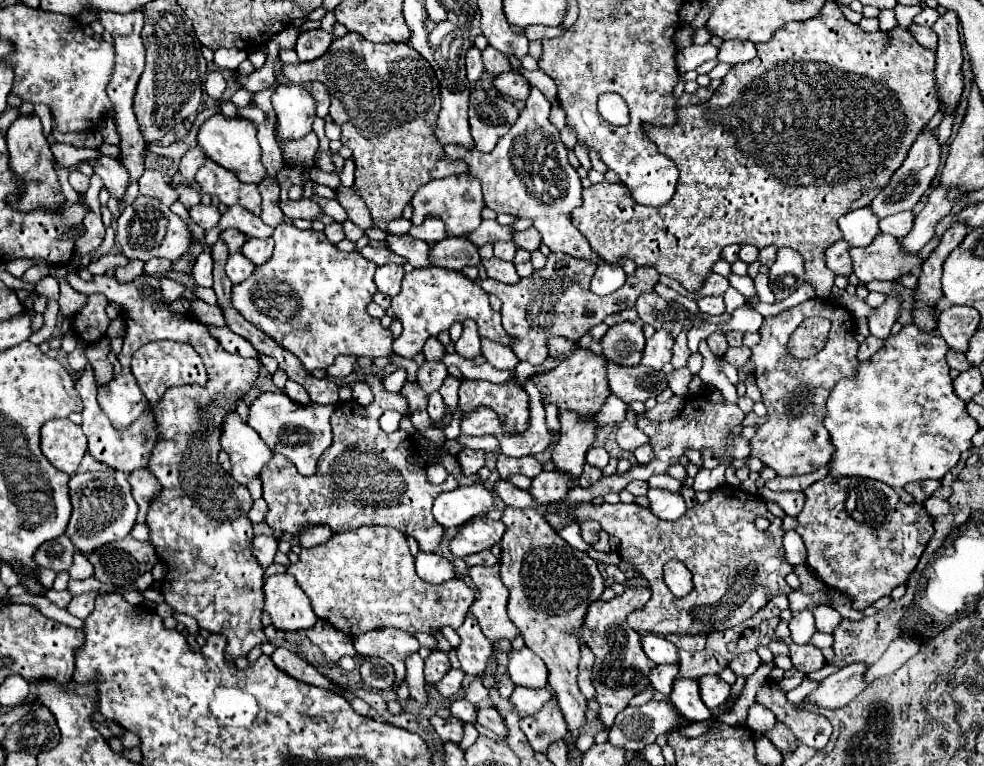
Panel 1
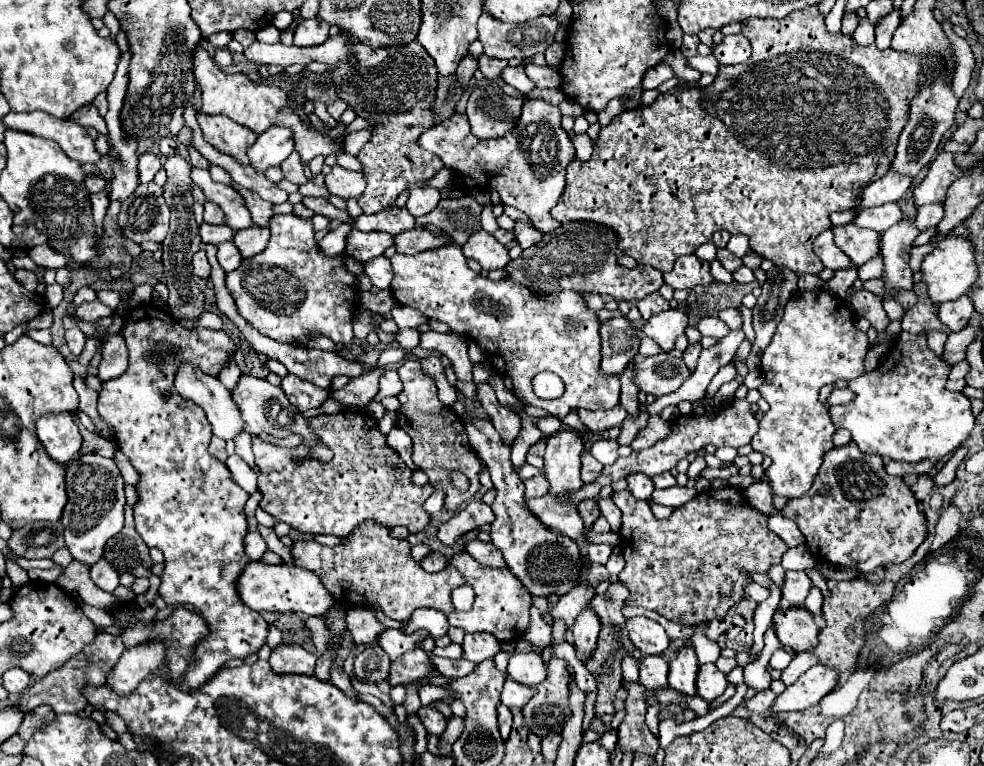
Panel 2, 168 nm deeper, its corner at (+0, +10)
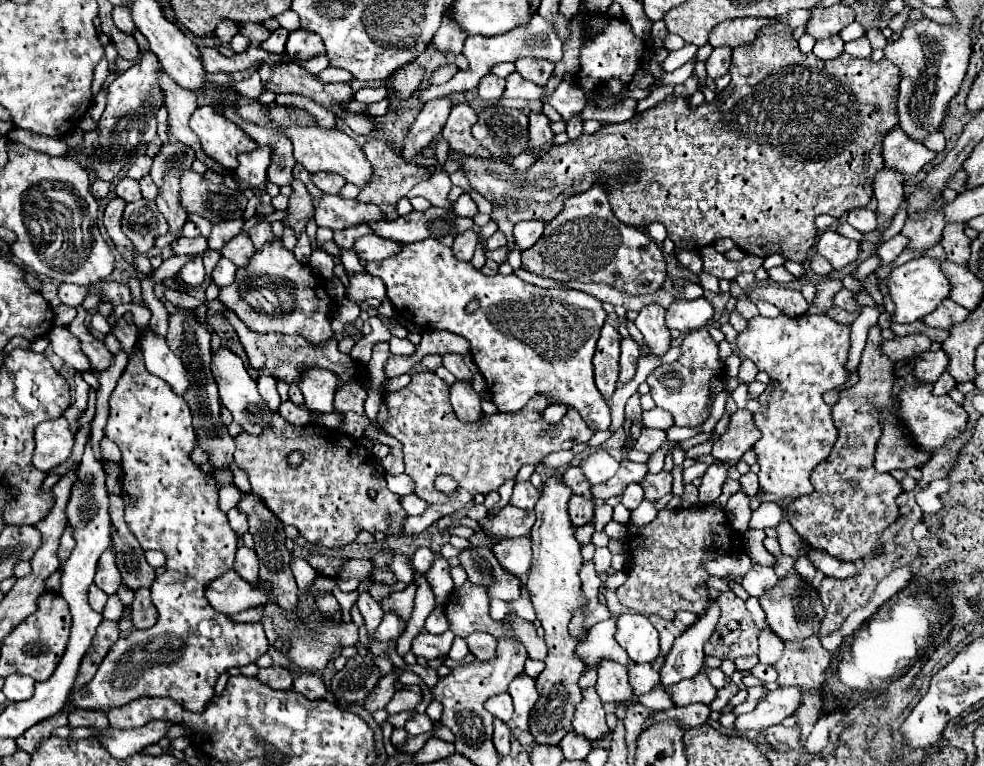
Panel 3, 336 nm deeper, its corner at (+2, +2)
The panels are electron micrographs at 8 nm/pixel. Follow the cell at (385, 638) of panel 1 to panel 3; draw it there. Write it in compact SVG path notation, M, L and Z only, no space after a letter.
M272 666L262 668L256 678L274 690L290 690L292 688L292 674L286 668L272 668Z

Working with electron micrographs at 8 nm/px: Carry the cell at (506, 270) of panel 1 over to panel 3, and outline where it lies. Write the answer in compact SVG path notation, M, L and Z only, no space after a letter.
M470 230L470 232L462 232L454 238L454 244L452 244L452 252L458 260L464 260L464 262L470 262L472 260L472 254L474 254L474 248L476 248L476 232Z

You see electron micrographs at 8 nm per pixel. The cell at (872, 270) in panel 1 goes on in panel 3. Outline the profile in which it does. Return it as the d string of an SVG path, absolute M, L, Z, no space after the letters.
M826 230L820 234L816 252L822 254L836 270L840 270L858 258L858 242L844 238L834 230Z

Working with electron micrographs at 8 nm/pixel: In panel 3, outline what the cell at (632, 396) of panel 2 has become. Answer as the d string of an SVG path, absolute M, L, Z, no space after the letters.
M622 338L620 342L620 382L628 382L632 380L634 372L636 372L636 364L638 364L638 356L640 356L640 346L636 344L634 338Z

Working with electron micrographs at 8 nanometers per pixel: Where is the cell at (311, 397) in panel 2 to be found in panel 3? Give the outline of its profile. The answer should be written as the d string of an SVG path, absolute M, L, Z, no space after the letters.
M286 400L286 402L280 404L278 414L280 414L284 420L288 420L288 424L292 424L292 426L304 426L304 424L308 424L312 412L310 412L306 406L296 406L296 404L292 404L290 400Z

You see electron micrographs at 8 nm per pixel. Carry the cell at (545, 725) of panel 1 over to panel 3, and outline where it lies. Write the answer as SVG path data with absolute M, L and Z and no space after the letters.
M552 476L542 488L542 496L534 508L536 524L532 526L532 568L528 572L526 590L528 598L536 610L536 618L542 622L544 638L548 644L546 668L536 678L536 688L540 698L530 716L530 734L538 744L560 744L560 740L572 730L574 708L582 700L578 678L586 670L582 658L574 652L582 642L576 636L570 636L568 624L578 608L586 606L586 596L582 596L578 570L582 566L580 544L574 538L574 526L568 518L568 500L572 492L562 484L560 478Z

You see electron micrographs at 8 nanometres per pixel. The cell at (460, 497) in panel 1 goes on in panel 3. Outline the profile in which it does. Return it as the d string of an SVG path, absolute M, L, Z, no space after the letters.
M408 494L408 496L402 496L400 498L400 504L404 508L404 512L408 516L420 516L424 510L426 510L426 502L414 494Z

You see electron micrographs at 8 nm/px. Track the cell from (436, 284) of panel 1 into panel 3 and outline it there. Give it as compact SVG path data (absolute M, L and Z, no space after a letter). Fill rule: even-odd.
M434 238L404 244L402 250L394 256L378 262L368 262L366 270L384 280L386 294L398 318L414 322L424 330L450 330L454 334L464 336L470 342L470 352L480 374L486 380L490 400L496 404L500 412L516 412L524 408L536 392L546 392L554 400L574 406L592 430L608 430L610 408L594 384L592 368L592 356L596 350L596 340L606 320L606 312L602 308L602 302L594 296L564 286L530 286L516 274L484 276L470 262L456 260L452 250ZM474 296L478 296L480 308L474 314L466 314L464 308Z

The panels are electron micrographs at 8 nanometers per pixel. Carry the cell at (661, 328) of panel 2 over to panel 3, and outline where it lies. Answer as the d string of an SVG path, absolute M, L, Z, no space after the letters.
M704 298L696 300L676 300L666 310L666 326L670 330L690 332L696 326L706 326L714 314L714 306Z

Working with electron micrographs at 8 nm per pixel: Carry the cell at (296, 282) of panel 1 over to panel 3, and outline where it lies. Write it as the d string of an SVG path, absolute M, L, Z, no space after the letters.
M274 238L274 244L266 244L262 252L256 252L250 258L250 264L240 268L236 272L236 280L220 290L220 302L234 310L238 318L254 332L280 332L280 334L300 334L310 344L320 344L322 340L330 340L334 336L330 328L330 296L326 294L324 280L318 280L316 274L310 270L310 266L300 264L292 252L288 252L278 238Z

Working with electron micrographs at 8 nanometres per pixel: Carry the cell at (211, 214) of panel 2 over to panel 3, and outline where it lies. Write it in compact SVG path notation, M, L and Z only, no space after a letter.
M242 218L214 224L212 234L210 234L210 238L208 238L208 248L220 250L226 242L230 242L234 236L238 236L238 234L242 232L242 226L244 226L244 220L242 220Z

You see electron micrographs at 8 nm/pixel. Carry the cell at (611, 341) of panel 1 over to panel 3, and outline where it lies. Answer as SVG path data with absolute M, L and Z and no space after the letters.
M604 324L602 334L596 344L594 352L594 374L596 374L596 388L600 390L604 400L610 400L614 390L616 390L616 380L618 380L618 344L622 336L612 324Z

